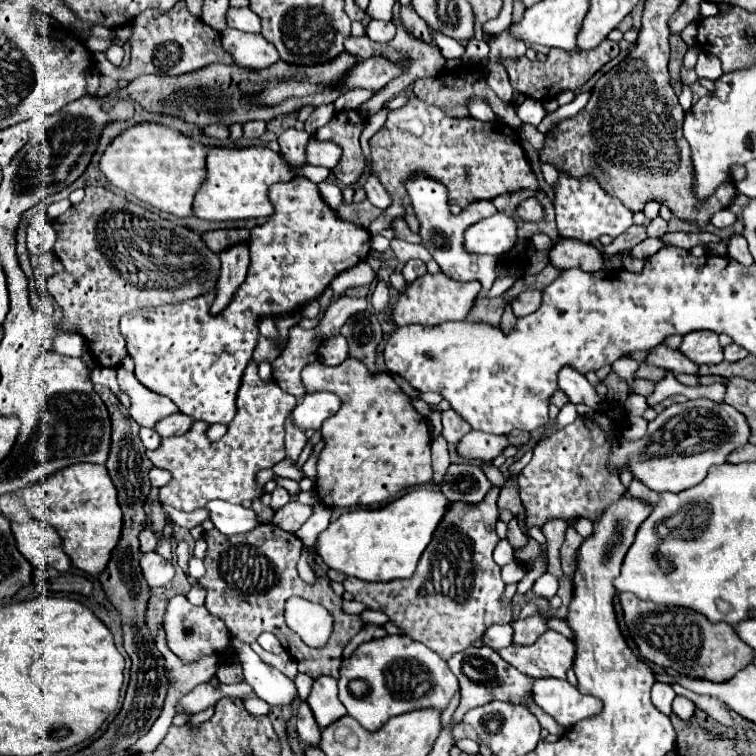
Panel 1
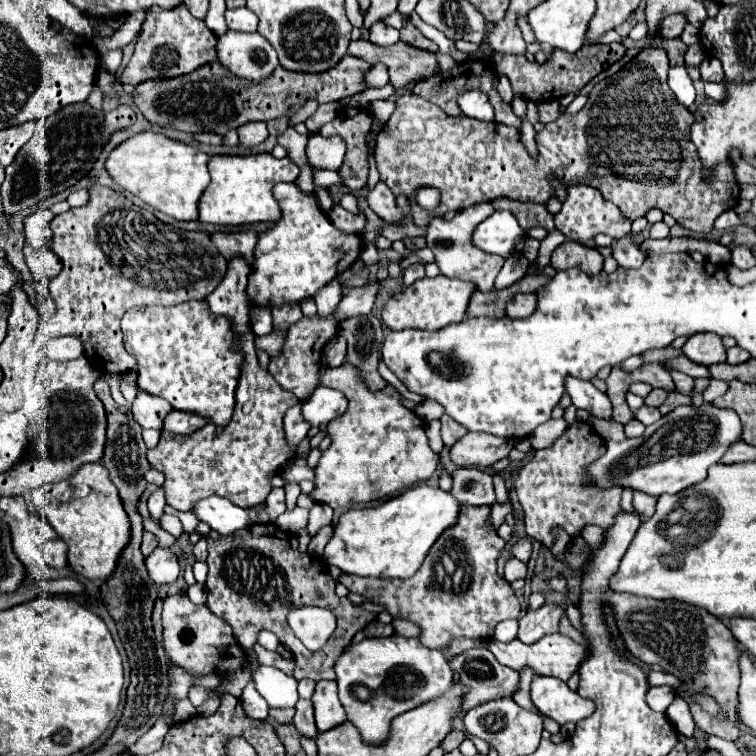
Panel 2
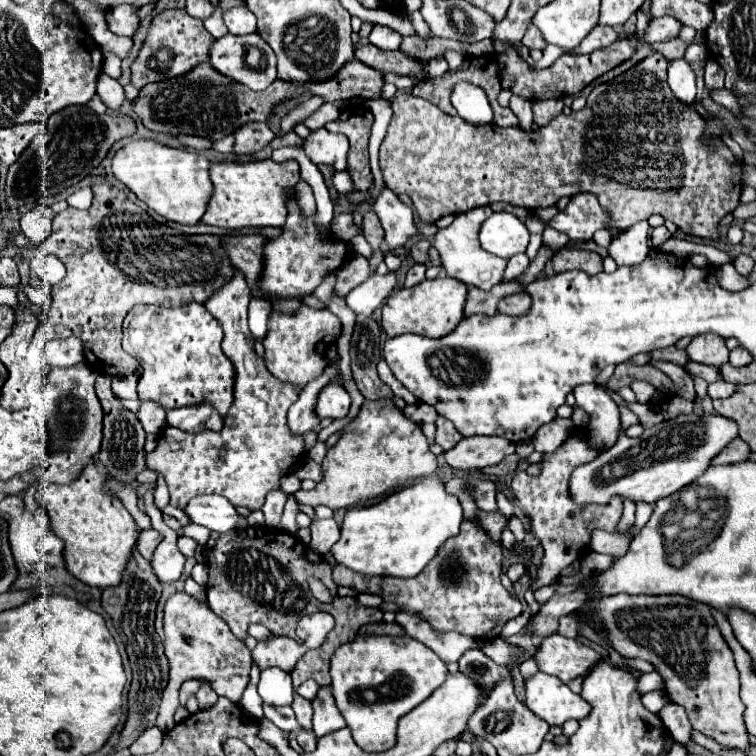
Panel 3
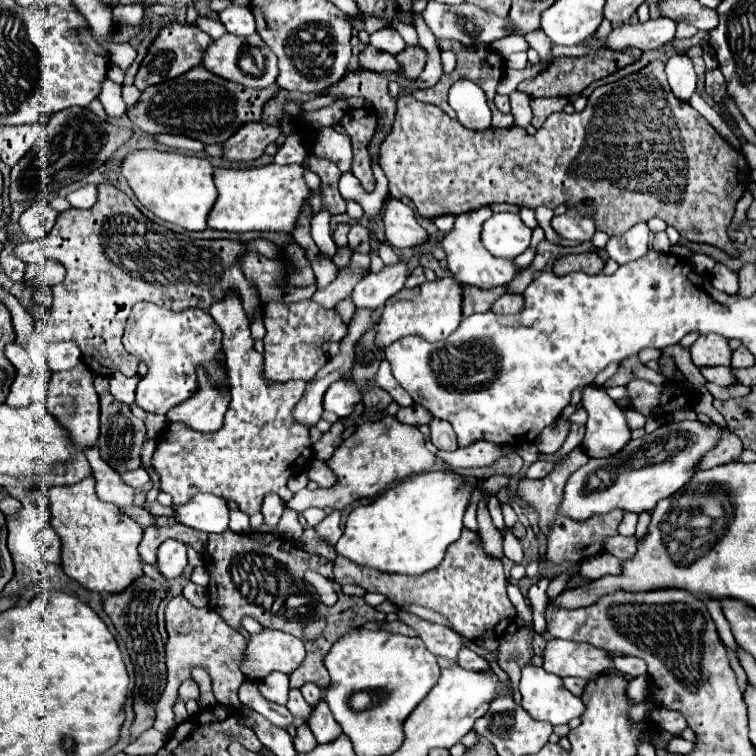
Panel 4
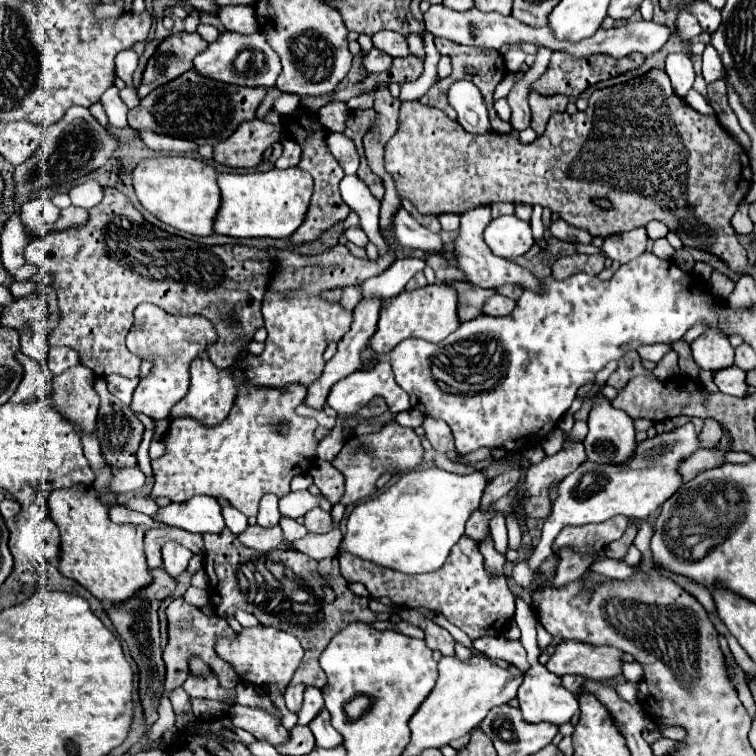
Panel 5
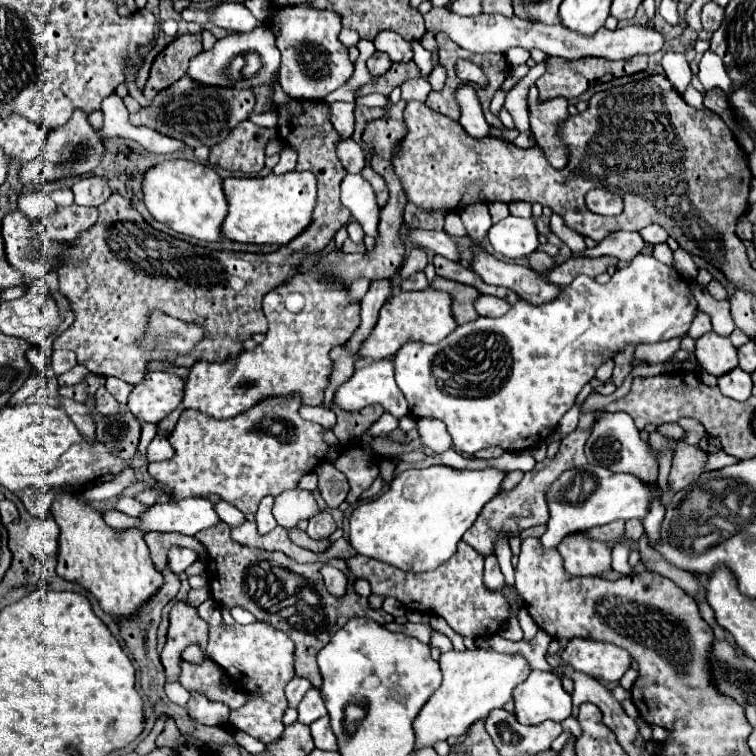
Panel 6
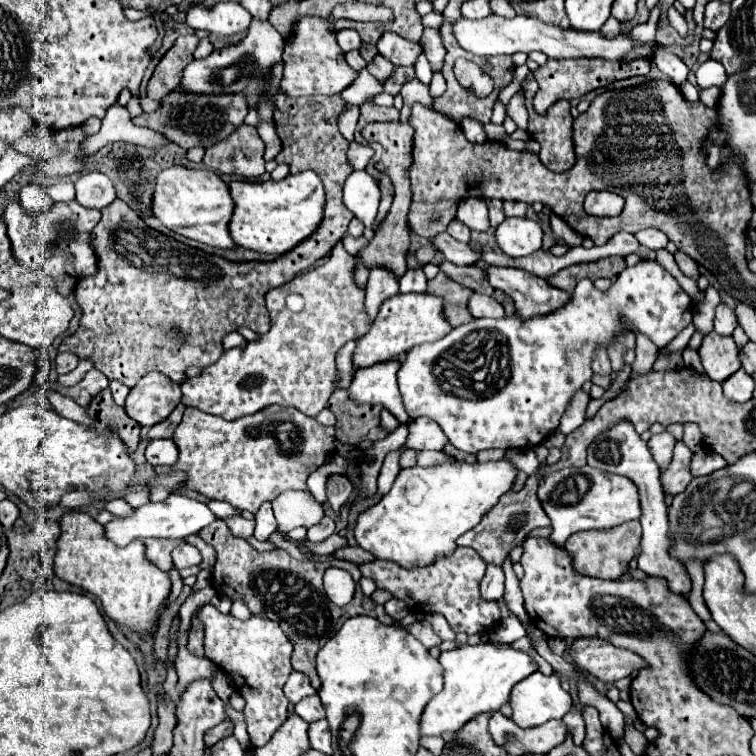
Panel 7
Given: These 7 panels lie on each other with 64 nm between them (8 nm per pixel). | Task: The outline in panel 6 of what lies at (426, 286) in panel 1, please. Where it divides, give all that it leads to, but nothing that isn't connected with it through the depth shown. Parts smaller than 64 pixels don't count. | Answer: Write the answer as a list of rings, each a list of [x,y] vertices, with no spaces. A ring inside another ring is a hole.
[[[432,288],[420,290],[420,292],[398,292],[392,294],[382,310],[380,318],[372,330],[372,334],[362,342],[358,350],[358,358],[372,358],[372,360],[382,360],[382,358],[392,358],[406,342],[428,342],[436,344],[444,340],[458,324],[452,320],[452,300],[448,300],[446,292],[436,292]]]

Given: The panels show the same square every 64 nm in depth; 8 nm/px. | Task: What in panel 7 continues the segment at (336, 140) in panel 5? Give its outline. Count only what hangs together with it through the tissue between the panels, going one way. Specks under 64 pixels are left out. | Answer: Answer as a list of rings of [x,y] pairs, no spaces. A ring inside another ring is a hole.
[[[350,142],[348,148],[348,160],[354,166],[354,170],[364,170],[368,160],[374,156],[374,150],[370,146],[362,146],[358,142]]]

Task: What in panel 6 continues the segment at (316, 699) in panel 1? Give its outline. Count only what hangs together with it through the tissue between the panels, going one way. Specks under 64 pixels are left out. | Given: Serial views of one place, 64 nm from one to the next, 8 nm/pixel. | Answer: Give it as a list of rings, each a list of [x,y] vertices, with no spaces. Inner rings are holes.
[[[328,716],[310,724],[314,746],[320,750],[336,750],[336,736],[328,724]]]

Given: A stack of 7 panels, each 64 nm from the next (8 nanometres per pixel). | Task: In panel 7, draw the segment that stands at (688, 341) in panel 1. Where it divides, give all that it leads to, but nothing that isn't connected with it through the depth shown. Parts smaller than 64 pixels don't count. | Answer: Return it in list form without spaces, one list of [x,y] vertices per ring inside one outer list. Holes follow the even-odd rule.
[[[710,332],[704,336],[704,342],[698,352],[702,358],[704,372],[716,382],[724,382],[740,368],[738,346],[730,336]]]

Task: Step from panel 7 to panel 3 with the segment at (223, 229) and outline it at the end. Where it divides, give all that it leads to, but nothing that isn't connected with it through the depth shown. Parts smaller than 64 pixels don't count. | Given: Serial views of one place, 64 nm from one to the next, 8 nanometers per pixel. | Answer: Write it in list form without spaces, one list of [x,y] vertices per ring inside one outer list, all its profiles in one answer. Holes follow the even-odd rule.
[[[152,140],[130,142],[122,150],[118,150],[114,160],[112,160],[114,176],[120,182],[124,182],[138,196],[138,200],[142,200],[148,208],[152,208],[156,214],[164,216],[166,220],[178,222],[178,224],[188,224],[188,226],[194,226],[200,222],[200,218],[204,216],[206,206],[212,198],[212,180],[208,176],[208,168],[210,168],[210,162],[200,152],[196,152],[196,150],[172,150],[172,148],[156,144]]]

